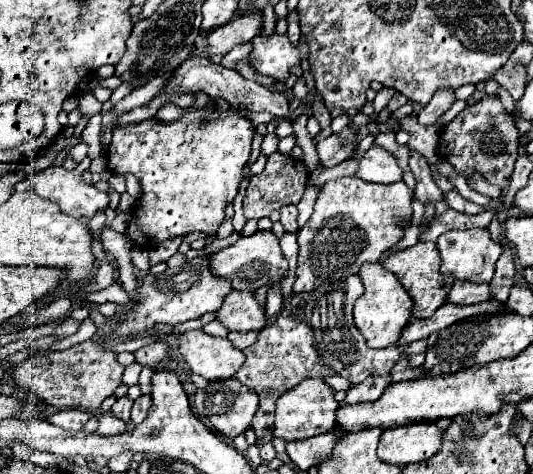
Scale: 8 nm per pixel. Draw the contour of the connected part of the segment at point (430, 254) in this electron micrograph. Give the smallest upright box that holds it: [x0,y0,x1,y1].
[383,243,455,319]

